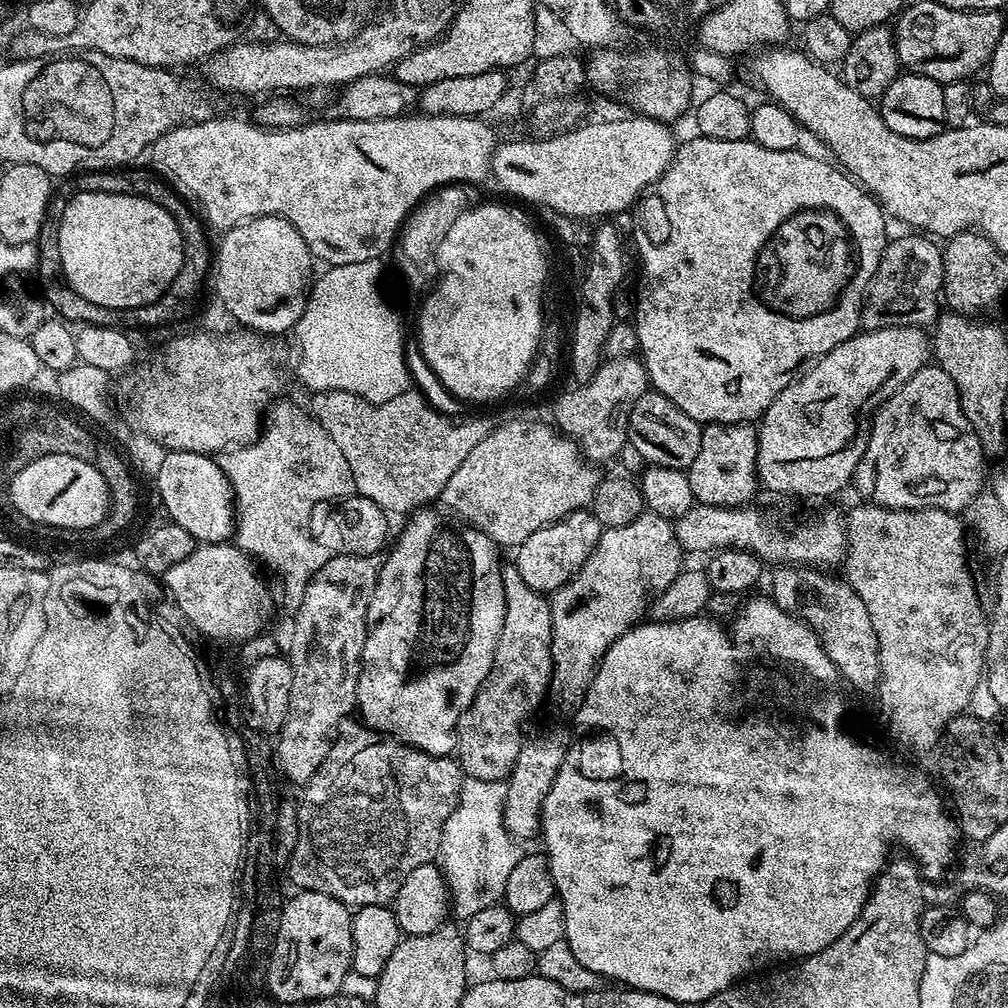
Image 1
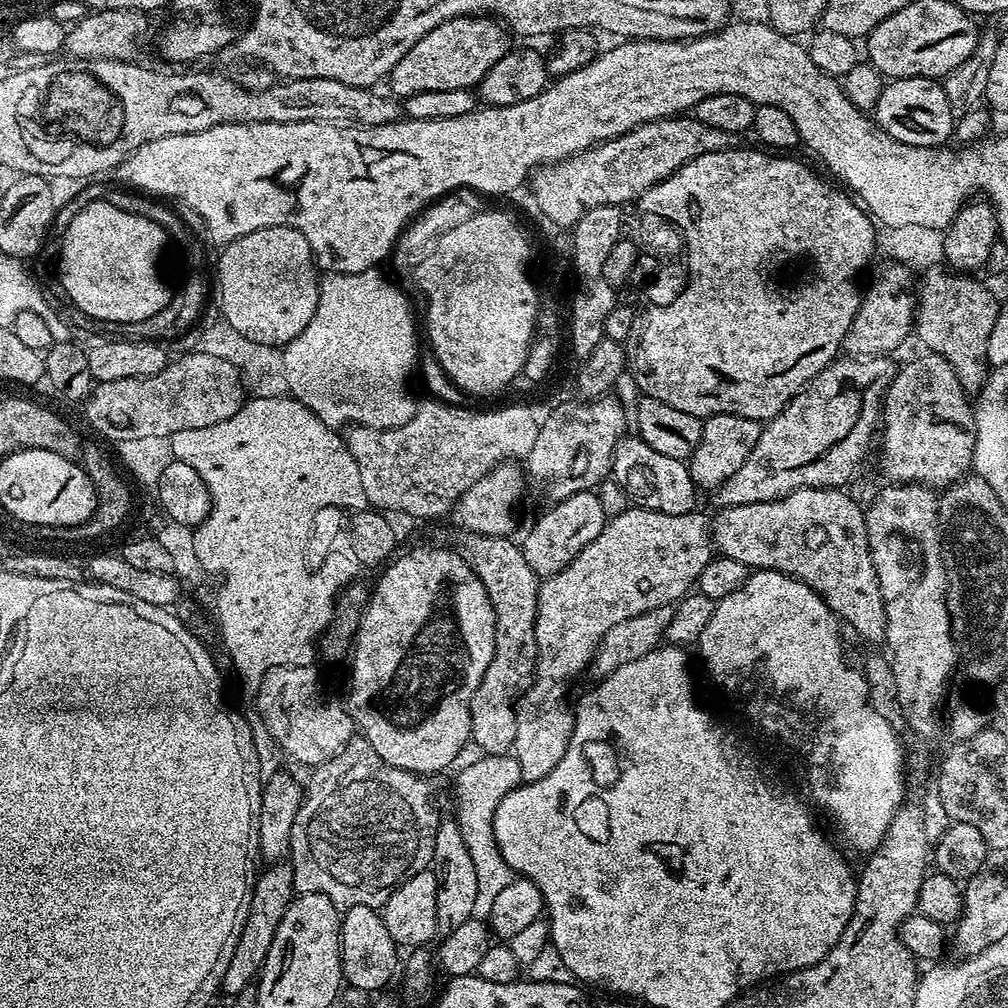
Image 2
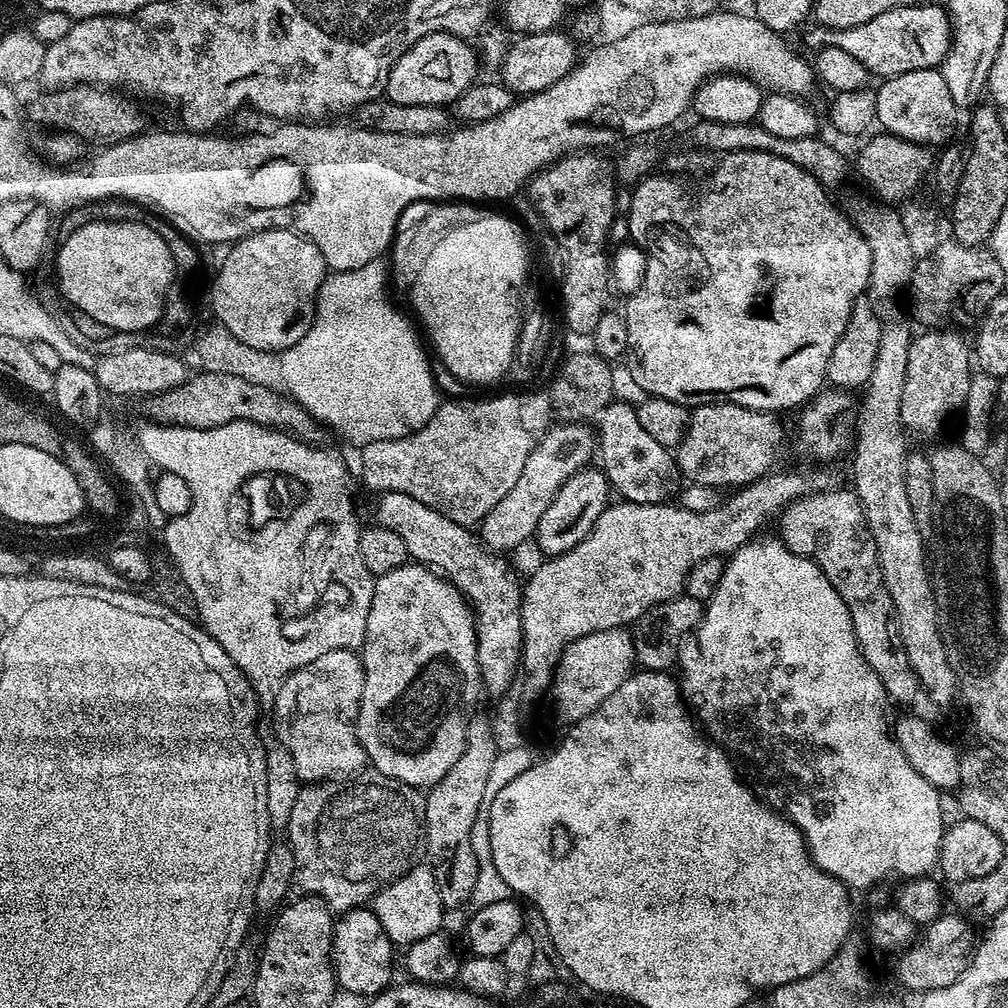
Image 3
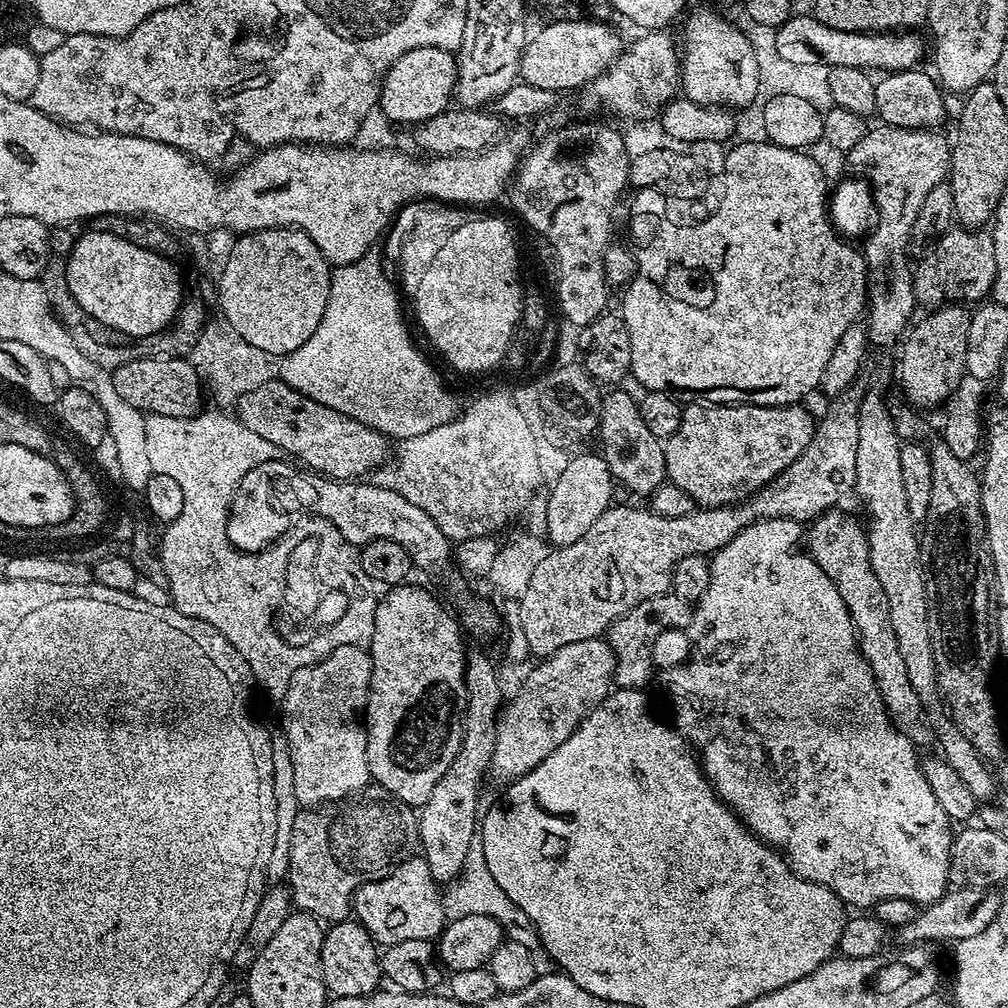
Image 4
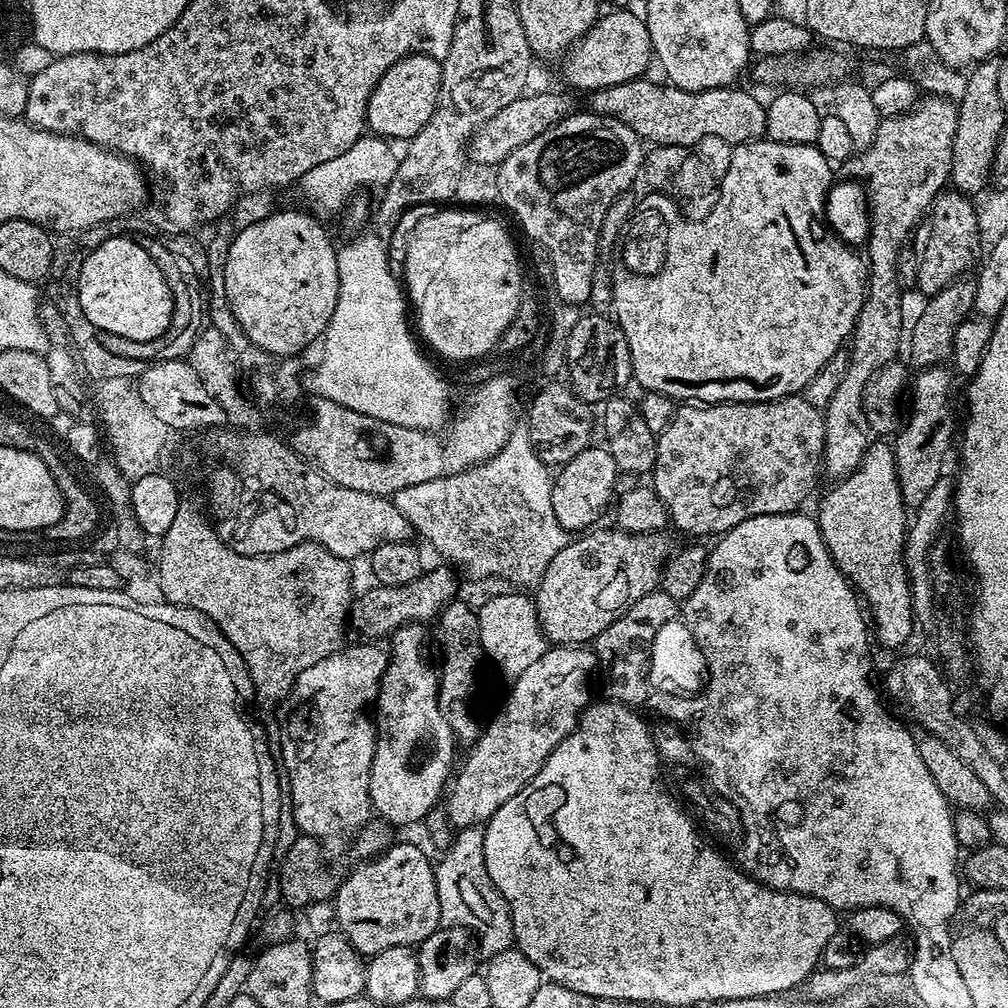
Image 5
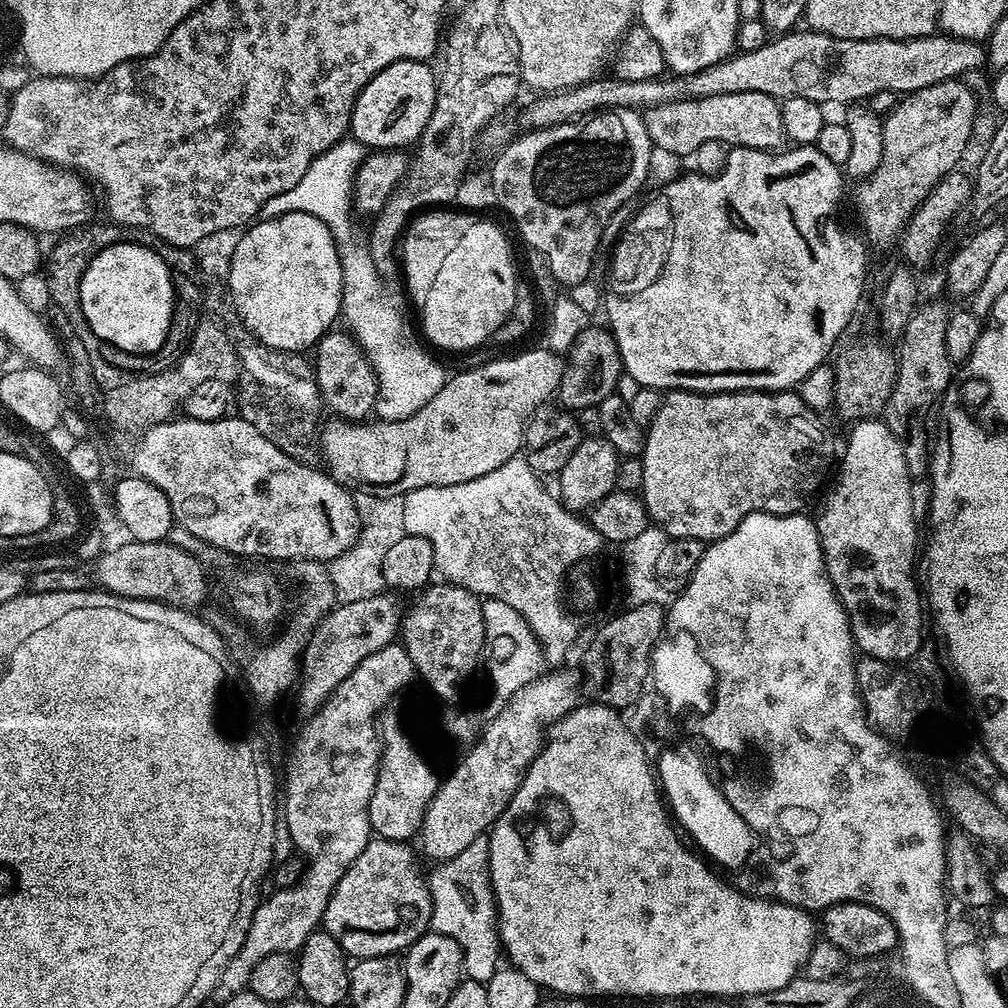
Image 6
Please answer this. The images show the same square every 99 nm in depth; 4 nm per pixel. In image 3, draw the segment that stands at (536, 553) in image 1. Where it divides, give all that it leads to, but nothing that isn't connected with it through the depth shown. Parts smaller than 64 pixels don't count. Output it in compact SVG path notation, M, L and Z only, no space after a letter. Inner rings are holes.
M599 467L581 468L554 494L550 506L546 506L546 514L536 523L534 544L544 551L545 557L561 556L566 550L574 550L578 542L582 542L596 527L598 518L610 503L610 485L607 477Z

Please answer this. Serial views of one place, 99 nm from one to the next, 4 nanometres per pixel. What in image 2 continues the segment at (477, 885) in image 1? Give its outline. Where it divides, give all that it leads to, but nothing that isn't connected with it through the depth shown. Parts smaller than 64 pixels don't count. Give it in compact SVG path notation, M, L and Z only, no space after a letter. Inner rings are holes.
M487 754L479 757L481 760L472 760L456 776L456 794L459 799L456 802L456 813L454 819L460 827L462 842L466 844L466 850L470 852L470 859L474 862L474 871L478 874L478 898L474 902L474 913L486 914L494 906L494 898L506 890L506 886L514 878L514 873L502 858L498 850L498 842L494 838L494 814L498 810L498 802L510 794L510 790L520 787L520 767L515 755L505 754L502 756L489 756Z

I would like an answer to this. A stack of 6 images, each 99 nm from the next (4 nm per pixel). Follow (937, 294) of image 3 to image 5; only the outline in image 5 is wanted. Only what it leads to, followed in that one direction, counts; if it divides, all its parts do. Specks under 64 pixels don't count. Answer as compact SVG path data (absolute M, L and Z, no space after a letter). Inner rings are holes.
M945 190L936 197L936 203L930 209L930 220L932 216L932 237L925 242L924 248L919 253L920 265L918 266L918 278L915 282L917 289L924 291L925 297L938 294L938 290L942 290L946 286L950 286L950 282L961 279L965 274L977 267L978 256L976 254L980 249L980 232L978 226L978 218L976 217L976 204L973 203L967 195L957 190Z

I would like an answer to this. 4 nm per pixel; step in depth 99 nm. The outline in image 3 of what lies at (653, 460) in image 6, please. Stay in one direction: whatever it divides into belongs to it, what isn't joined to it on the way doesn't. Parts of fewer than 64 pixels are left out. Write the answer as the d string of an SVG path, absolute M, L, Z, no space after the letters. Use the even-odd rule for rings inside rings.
M697 403L695 407L691 409L690 415L688 417L688 429L686 434L682 438L682 442L677 444L674 449L674 459L675 465L678 469L679 475L681 477L685 476L685 481L691 482L693 484L701 484L702 486L710 486L711 488L718 488L721 490L727 489L727 484L732 484L731 486L743 486L745 484L751 484L753 480L757 480L759 476L765 475L773 467L772 459L776 456L776 447L780 444L780 439L784 436L784 428L780 425L781 417L775 412L759 412L753 408L743 408L737 404L702 404Z

